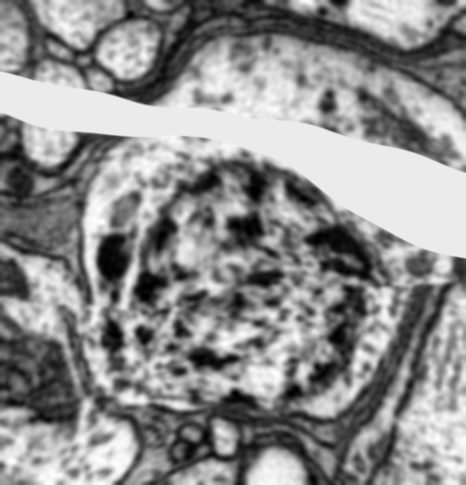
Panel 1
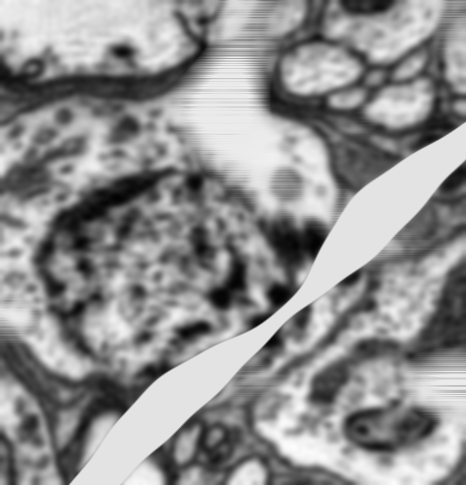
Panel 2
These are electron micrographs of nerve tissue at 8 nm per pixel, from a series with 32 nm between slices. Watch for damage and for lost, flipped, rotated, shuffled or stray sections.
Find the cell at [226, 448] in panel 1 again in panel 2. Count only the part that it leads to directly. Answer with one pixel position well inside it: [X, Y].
[187, 440]

